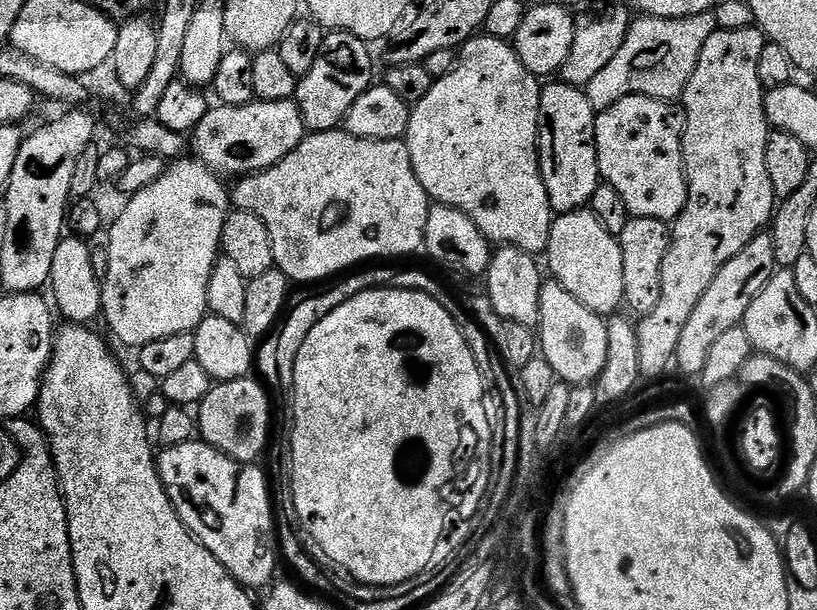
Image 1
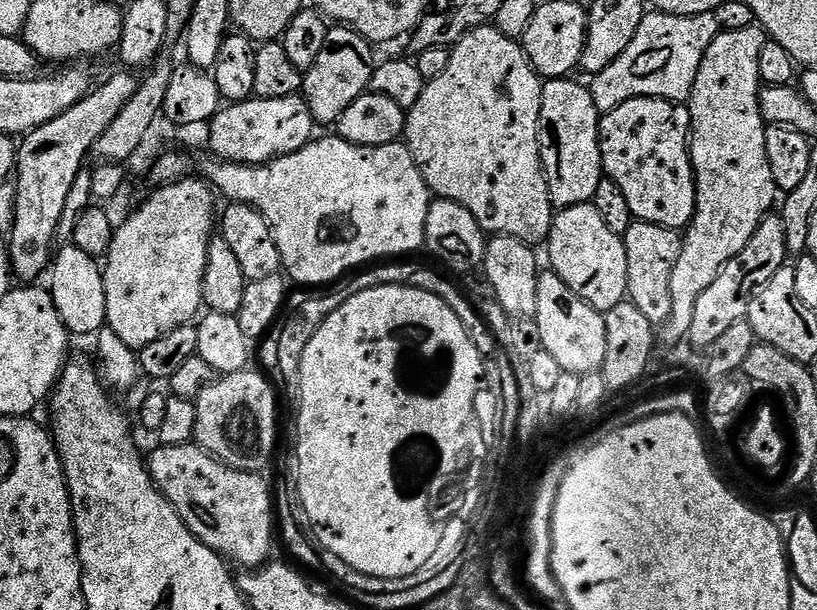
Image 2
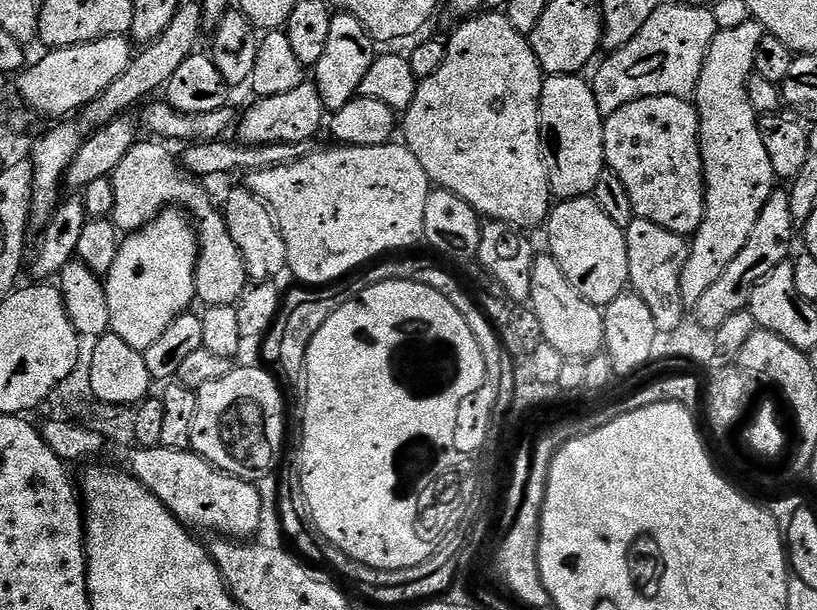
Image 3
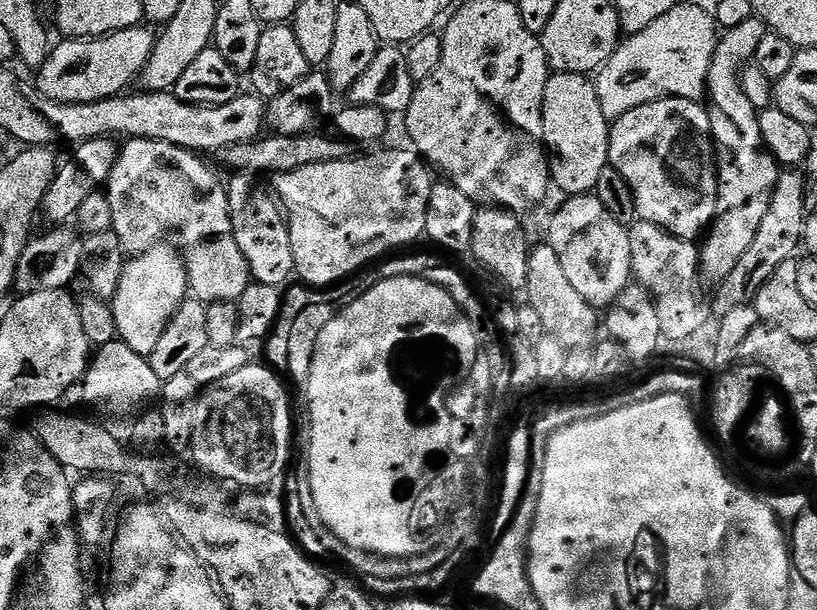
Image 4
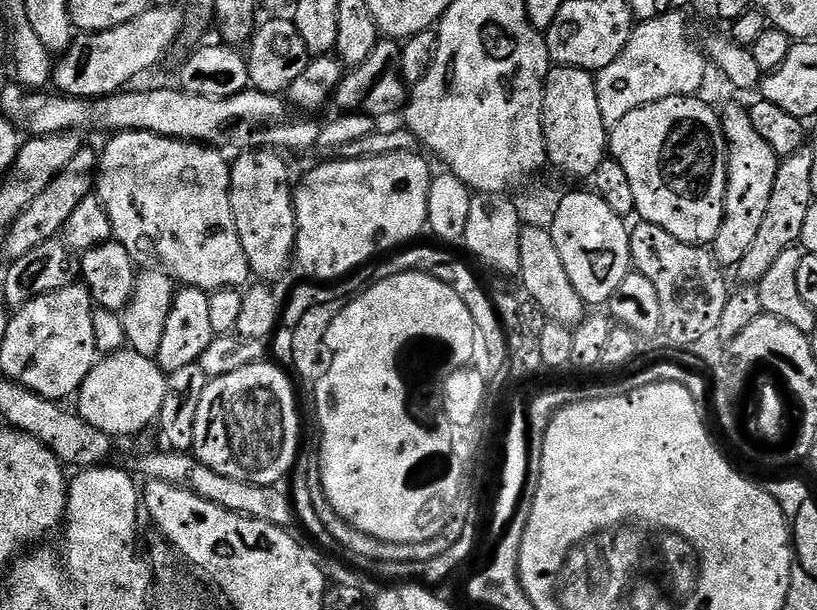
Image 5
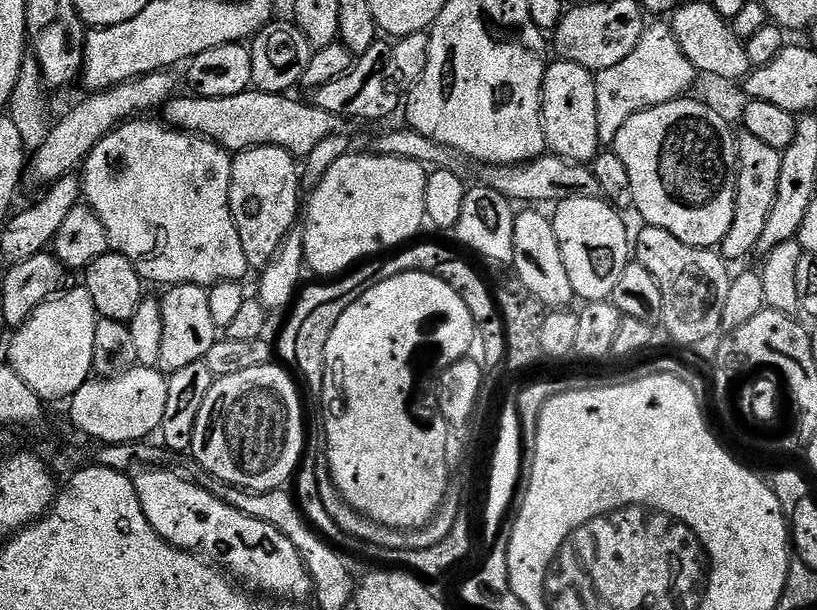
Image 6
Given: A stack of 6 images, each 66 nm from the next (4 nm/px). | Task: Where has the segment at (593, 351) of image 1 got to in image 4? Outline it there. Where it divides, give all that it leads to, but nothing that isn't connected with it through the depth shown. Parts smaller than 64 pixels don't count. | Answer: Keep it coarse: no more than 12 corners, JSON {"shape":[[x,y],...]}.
{"shape":[[546,242],[528,253],[527,303],[568,349],[593,343],[597,309]]}

